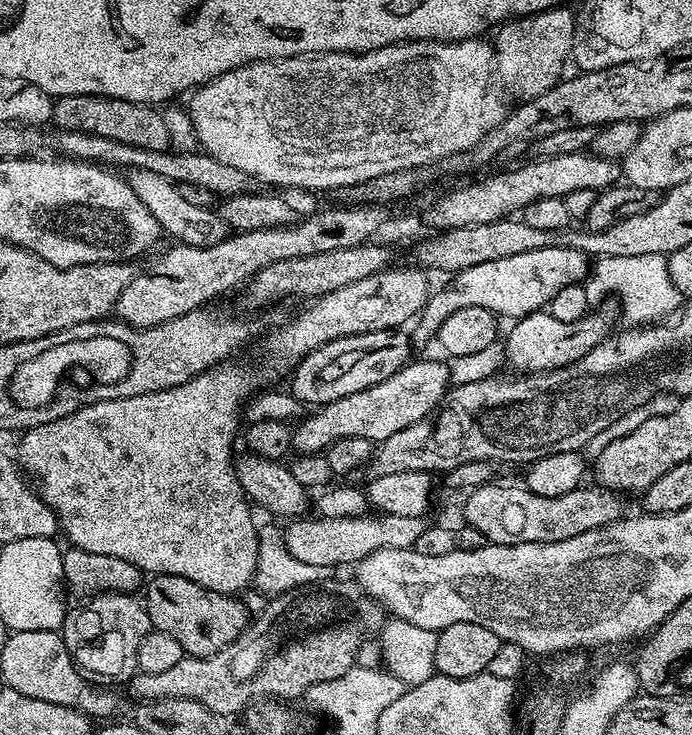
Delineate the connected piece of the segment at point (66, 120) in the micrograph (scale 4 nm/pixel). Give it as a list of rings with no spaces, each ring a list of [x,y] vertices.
[[[62,96],[53,103],[51,123],[62,132],[85,132],[98,138],[114,138],[142,150],[169,151],[170,135],[163,115],[153,105],[115,100],[109,96]]]

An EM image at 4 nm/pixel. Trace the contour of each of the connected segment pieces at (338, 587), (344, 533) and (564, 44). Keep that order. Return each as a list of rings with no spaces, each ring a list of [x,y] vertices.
[[[324,580],[321,584],[309,582],[303,584],[301,588],[288,588],[282,594],[271,597],[267,601],[268,605],[261,610],[260,613],[255,613],[254,619],[245,628],[244,633],[238,638],[234,638],[234,642],[230,642],[230,646],[226,646],[222,650],[218,650],[209,656],[190,656],[185,655],[183,660],[179,660],[175,666],[170,666],[170,670],[162,670],[162,674],[146,674],[142,671],[137,671],[136,675],[131,680],[127,681],[126,688],[133,696],[133,701],[147,702],[150,700],[161,700],[162,698],[190,698],[194,702],[202,702],[202,706],[206,706],[211,712],[216,713],[221,718],[229,718],[237,712],[243,713],[245,709],[257,702],[289,702],[288,700],[296,700],[303,697],[310,690],[310,686],[318,686],[318,682],[330,682],[334,678],[342,678],[342,674],[346,674],[346,670],[350,670],[356,664],[356,655],[359,648],[365,640],[369,639],[373,634],[379,633],[386,623],[386,613],[376,601],[368,597],[368,595],[360,589],[360,585],[348,580]]]
[[[365,514],[363,516],[347,516],[346,518],[326,518],[320,516],[316,520],[296,518],[289,528],[283,529],[286,550],[298,562],[306,566],[314,566],[317,570],[332,568],[335,564],[355,566],[362,558],[374,554],[374,550],[383,548],[415,548],[422,530],[426,526],[424,516],[385,516],[383,514]]]
[[[561,6],[529,16],[517,16],[515,20],[499,25],[494,39],[494,68],[499,83],[501,80],[514,95],[520,96],[516,98],[537,96],[560,83],[565,75],[564,63],[569,63],[572,55],[576,18],[575,11]]]

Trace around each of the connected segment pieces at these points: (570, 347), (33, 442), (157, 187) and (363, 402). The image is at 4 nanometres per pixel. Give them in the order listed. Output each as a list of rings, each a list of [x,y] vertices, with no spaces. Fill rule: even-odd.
[[[615,299],[604,300],[600,305],[588,310],[577,321],[560,322],[551,316],[548,310],[531,312],[529,316],[519,317],[516,324],[508,332],[508,340],[503,341],[504,360],[520,374],[533,372],[553,372],[562,366],[570,366],[570,362],[578,362],[594,346],[598,346],[613,335],[616,322],[621,319],[620,305]]]
[[[236,363],[217,364],[209,372],[190,378],[190,382],[182,382],[182,386],[82,406],[82,410],[74,414],[66,418],[58,418],[58,422],[46,422],[46,426],[34,426],[19,437],[18,463],[34,481],[40,497],[52,508],[52,513],[58,521],[59,531],[62,536],[64,532],[71,547],[90,550],[90,554],[106,554],[114,558],[122,558],[144,574],[181,576],[206,590],[220,592],[223,596],[240,594],[247,584],[249,587],[253,583],[258,562],[258,524],[257,521],[252,521],[252,516],[248,513],[249,501],[236,480],[232,443],[238,440],[238,433],[242,428],[242,402],[247,401],[257,391],[256,372],[252,368],[243,368]]]
[[[133,168],[127,173],[126,179],[130,190],[134,190],[134,194],[138,194],[142,206],[146,206],[146,210],[150,210],[150,214],[154,214],[154,218],[160,223],[160,231],[165,237],[173,236],[173,241],[199,248],[214,246],[218,242],[228,239],[230,227],[217,211],[211,207],[194,206],[194,202],[186,202],[179,187],[172,181],[162,178],[162,174]]]
[[[415,360],[386,378],[386,382],[378,382],[378,386],[365,387],[358,394],[346,394],[346,398],[329,404],[321,403],[317,412],[309,411],[292,431],[293,449],[300,454],[323,454],[338,438],[351,436],[379,442],[433,415],[450,387],[448,365],[436,360]]]

